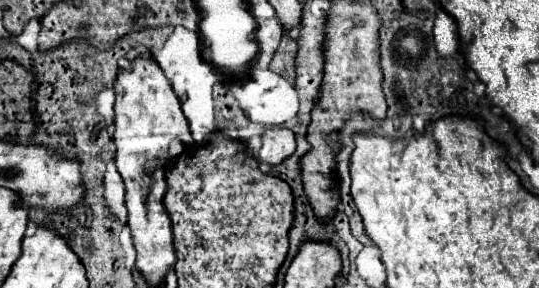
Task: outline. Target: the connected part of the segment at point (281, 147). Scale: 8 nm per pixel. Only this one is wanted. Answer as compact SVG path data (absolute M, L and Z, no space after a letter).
M267 127L263 137L261 137L261 151L259 151L259 161L269 163L269 165L279 165L283 159L287 159L295 151L295 135L287 127Z

